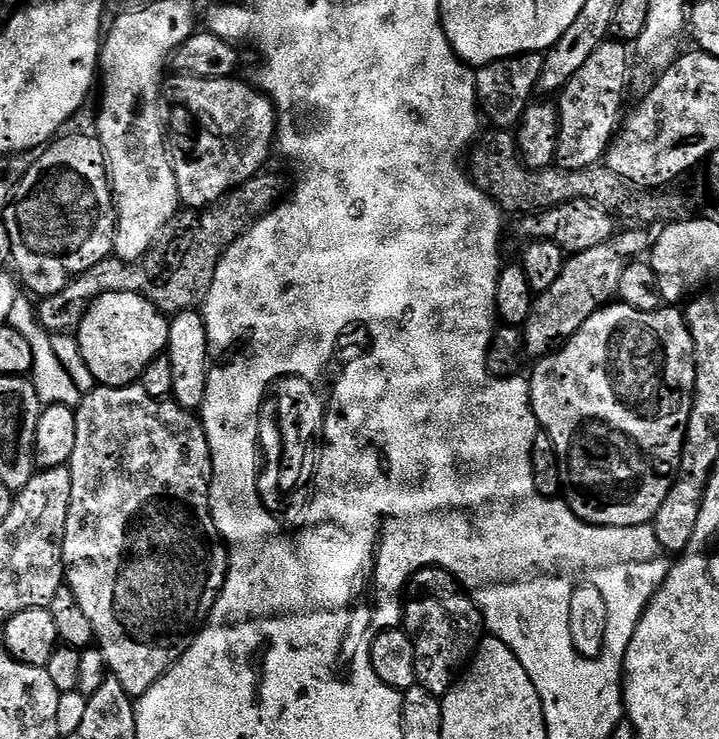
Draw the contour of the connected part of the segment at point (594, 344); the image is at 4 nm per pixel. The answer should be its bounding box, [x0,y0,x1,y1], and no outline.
[528,302,696,528]

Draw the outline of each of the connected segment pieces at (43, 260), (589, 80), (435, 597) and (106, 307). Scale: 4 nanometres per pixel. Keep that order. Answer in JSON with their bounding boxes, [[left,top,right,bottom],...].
[[2,134,116,298],[555,38,630,172],[403,566,482,698],[75,292,169,388]]

